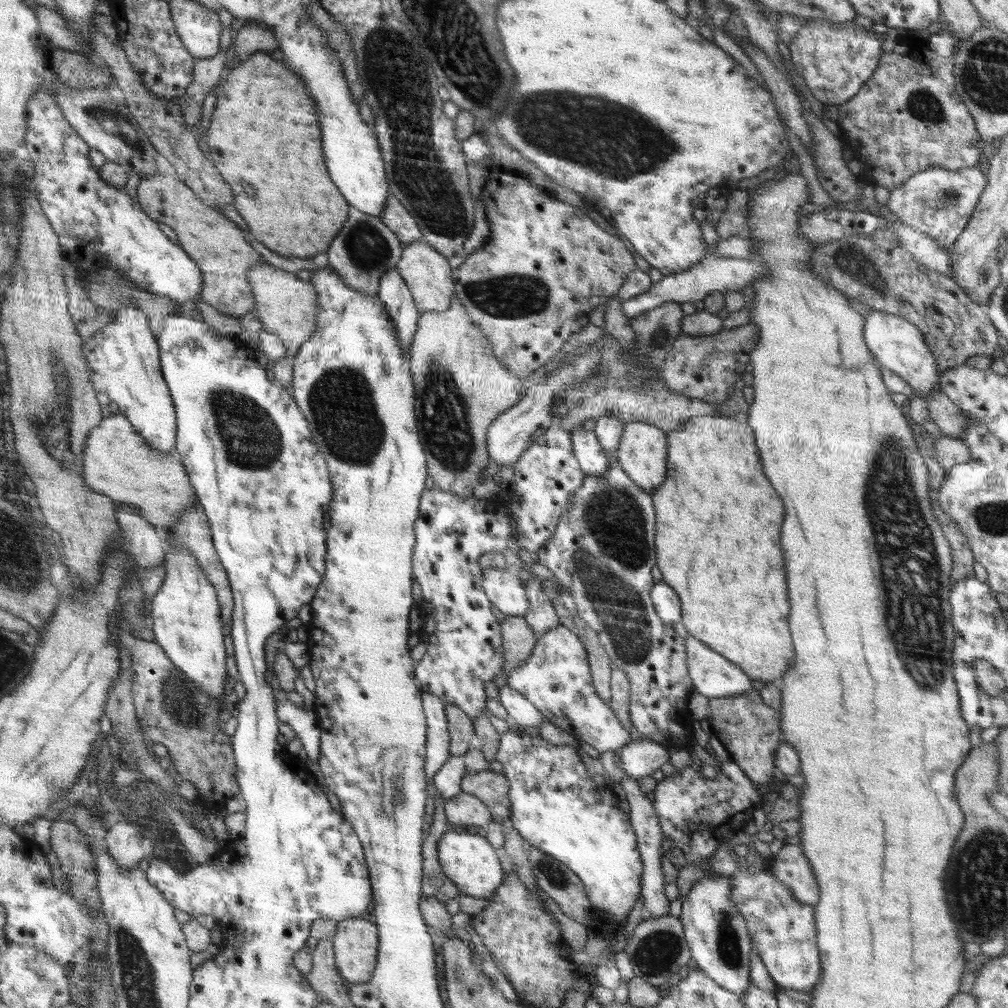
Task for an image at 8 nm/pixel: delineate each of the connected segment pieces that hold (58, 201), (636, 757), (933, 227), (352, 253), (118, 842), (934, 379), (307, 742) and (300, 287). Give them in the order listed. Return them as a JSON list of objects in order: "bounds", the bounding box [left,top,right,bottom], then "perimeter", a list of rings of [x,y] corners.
[{"bounds":[25,78,202,304],"perimeter":[[[52,78],[47,84],[42,84],[39,91],[29,100],[25,111],[25,121],[27,123],[27,134],[26,134],[26,150],[28,150],[28,158],[34,165],[36,176],[32,180],[32,187],[35,191],[37,199],[40,201],[41,208],[44,210],[45,216],[50,216],[49,223],[54,224],[54,232],[58,232],[58,240],[62,240],[62,252],[66,252],[65,264],[74,266],[76,268],[76,276],[79,281],[88,280],[94,274],[102,272],[102,270],[114,269],[120,274],[125,274],[129,277],[129,281],[137,284],[138,288],[146,290],[148,292],[157,294],[158,296],[167,296],[172,300],[178,301],[179,304],[182,302],[193,302],[195,303],[201,298],[201,286],[202,286],[202,275],[201,269],[198,268],[198,264],[189,256],[189,253],[181,247],[181,245],[174,244],[170,241],[162,230],[158,227],[158,222],[154,221],[141,207],[139,202],[135,202],[126,194],[124,190],[118,190],[110,184],[106,184],[105,180],[99,175],[99,170],[94,168],[92,160],[90,160],[88,153],[90,153],[89,144],[82,139],[80,134],[77,133],[77,129],[74,129],[69,121],[66,120],[66,116],[63,115],[62,108],[60,108],[55,100],[55,84],[56,79]]]},{"bounds":[616,739,669,778],"perimeter":[[[639,739],[631,741],[626,747],[618,750],[621,764],[616,764],[618,774],[632,778],[644,778],[660,768],[662,764],[669,762],[668,750],[664,744],[651,740]]]},{"bounds":[886,166,987,251],"perimeter":[[[934,166],[906,179],[902,187],[889,190],[890,199],[886,206],[892,214],[896,214],[902,220],[902,223],[922,231],[934,239],[940,248],[948,251],[966,228],[986,185],[987,176],[978,166],[958,171]]]},{"bounds":[328,206,403,297],"perimeter":[[[350,206],[350,220],[342,228],[342,236],[330,244],[328,265],[342,280],[353,289],[369,297],[378,297],[380,277],[388,270],[396,269],[403,251],[398,237],[381,221],[381,219],[363,213]]]},{"bounds":[105,820,154,870],"perimeter":[[[130,820],[109,826],[105,836],[105,848],[115,858],[121,870],[131,870],[139,866],[142,859],[154,857],[154,841],[142,836],[136,824]]]},{"bounds":[863,310,942,396],"perimeter":[[[874,310],[865,316],[863,334],[865,343],[879,366],[898,373],[913,388],[913,392],[927,396],[939,390],[942,372],[938,370],[934,355],[915,324],[905,318]]]},{"bounds":[276,699,321,762],"perimeter":[[[279,699],[276,714],[280,722],[294,729],[297,739],[304,745],[304,752],[307,753],[308,758],[317,762],[321,730],[314,711],[296,706],[288,699]]]},{"bounds":[249,266,317,358],"perimeter":[[[254,266],[249,273],[253,288],[254,306],[252,313],[260,318],[264,330],[277,334],[292,358],[317,330],[317,291],[312,284],[270,266]]]}]

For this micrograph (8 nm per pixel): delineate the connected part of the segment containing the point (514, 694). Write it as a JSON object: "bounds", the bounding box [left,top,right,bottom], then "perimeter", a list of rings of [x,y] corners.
{"bounds":[498,685,544,726],"perimeter":[[[508,685],[499,688],[498,700],[516,725],[539,726],[544,720],[543,714],[523,694]]]}

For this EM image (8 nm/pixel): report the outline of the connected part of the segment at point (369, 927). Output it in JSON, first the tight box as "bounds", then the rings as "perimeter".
{"bounds":[333,918,380,984],"perimeter":[[[362,918],[337,921],[333,951],[335,964],[345,982],[365,984],[373,978],[380,954],[379,934],[372,922]]]}

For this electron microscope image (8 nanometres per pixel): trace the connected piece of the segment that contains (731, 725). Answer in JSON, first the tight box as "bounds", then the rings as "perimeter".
{"bounds":[708,689,783,784],"perimeter":[[[752,689],[736,696],[711,698],[708,716],[711,734],[726,748],[731,760],[738,764],[754,784],[768,783],[774,774],[775,753],[783,739],[780,730],[781,710],[768,706],[762,701],[759,691]]]}

